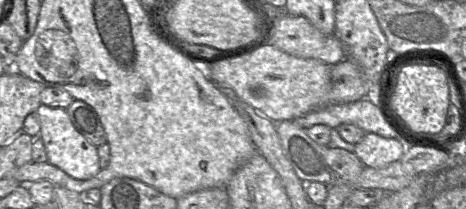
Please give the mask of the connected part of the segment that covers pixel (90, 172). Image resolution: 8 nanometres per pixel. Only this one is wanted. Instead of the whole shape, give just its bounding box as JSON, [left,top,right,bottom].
[36,104,101,180]

